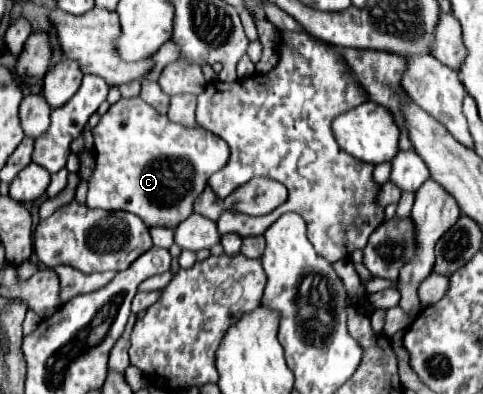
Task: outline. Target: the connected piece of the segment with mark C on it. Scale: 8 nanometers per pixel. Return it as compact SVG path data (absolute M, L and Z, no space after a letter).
M140 98L120 100L108 108L108 112L100 118L96 128L92 128L94 150L96 150L96 170L88 182L88 208L102 210L126 210L144 220L146 226L164 226L176 228L182 220L186 220L192 212L192 204L198 194L208 184L208 178L226 164L230 156L226 142L222 142L216 134L210 134L202 126L186 128L182 124L174 124L168 116L158 114L152 106L142 102Z

